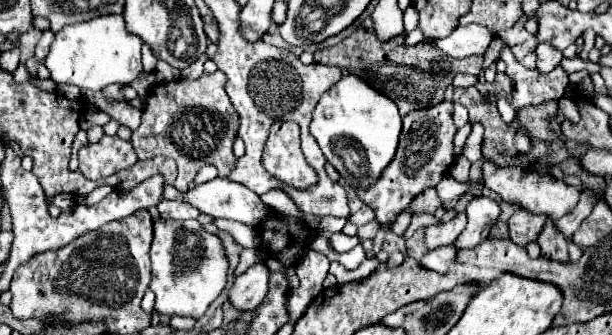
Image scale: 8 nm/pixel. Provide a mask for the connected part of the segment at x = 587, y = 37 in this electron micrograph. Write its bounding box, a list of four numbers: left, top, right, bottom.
[579,31,596,61]

